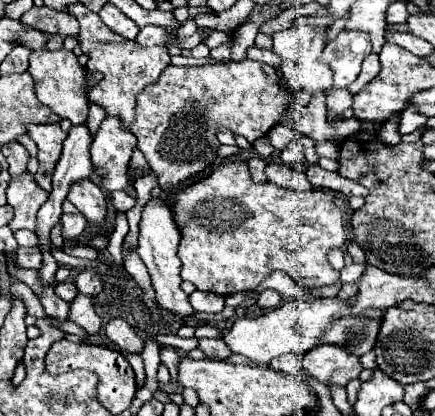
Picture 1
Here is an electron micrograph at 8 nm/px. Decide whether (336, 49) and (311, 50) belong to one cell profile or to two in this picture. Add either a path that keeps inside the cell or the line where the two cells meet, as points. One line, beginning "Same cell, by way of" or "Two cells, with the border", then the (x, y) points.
Two cells, with the border (328, 41), (320, 59), (331, 67), (333, 84)

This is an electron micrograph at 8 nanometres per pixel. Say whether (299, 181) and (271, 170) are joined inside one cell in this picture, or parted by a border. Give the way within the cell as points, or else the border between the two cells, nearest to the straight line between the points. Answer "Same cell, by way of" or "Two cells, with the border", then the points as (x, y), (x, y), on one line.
Same cell, by way of (292, 184)

